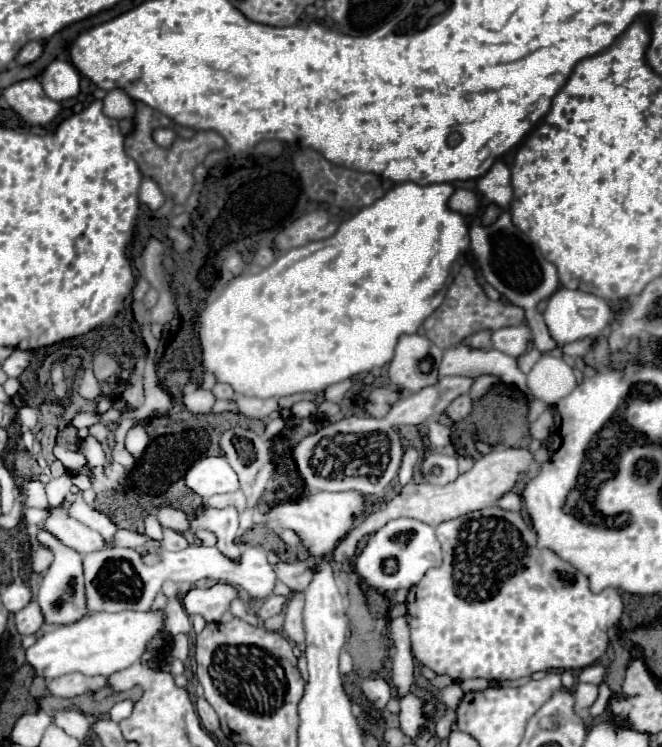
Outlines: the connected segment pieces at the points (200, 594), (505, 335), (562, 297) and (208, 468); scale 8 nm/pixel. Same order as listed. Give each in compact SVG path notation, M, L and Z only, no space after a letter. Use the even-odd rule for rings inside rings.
M218 582L210 588L192 588L184 594L182 606L188 616L200 614L206 622L218 622L230 608L232 600L238 598L238 588L232 584Z
M526 324L500 328L492 334L492 346L504 354L514 356L514 358L524 354L530 342L532 342L532 332Z
M558 288L550 298L548 298L548 306L544 310L544 322L548 326L548 332L552 336L552 340L562 346L566 342L576 342L582 338L596 338L602 334L602 330L608 326L608 322L614 318L614 308L610 308L610 304L604 298L598 298L594 294L582 292L582 290L568 290L568 288ZM580 308L592 308L594 314L590 318L584 318L578 314Z
M200 458L184 476L184 484L204 500L214 494L234 492L240 488L238 476L226 458Z

